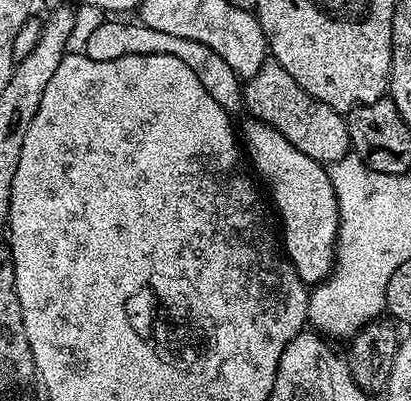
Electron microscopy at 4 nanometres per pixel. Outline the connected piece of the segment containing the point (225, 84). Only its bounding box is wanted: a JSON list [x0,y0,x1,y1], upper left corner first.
[84,18,242,113]

